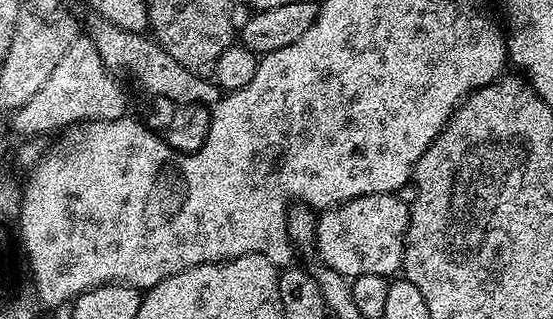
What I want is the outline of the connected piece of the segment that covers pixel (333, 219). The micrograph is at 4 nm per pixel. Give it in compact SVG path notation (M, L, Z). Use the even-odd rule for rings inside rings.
M372 193L367 196L354 197L350 201L345 201L343 204L338 204L332 208L325 209L318 218L318 234L316 237L316 254L324 254L326 257L326 250L328 248L336 248L336 254L340 248L344 248L346 242L346 276L353 278L356 276L363 276L364 274L380 274L381 276L390 278L395 275L402 267L402 250L406 247L406 227L410 224L410 204L407 201L402 201L401 195L391 193Z

